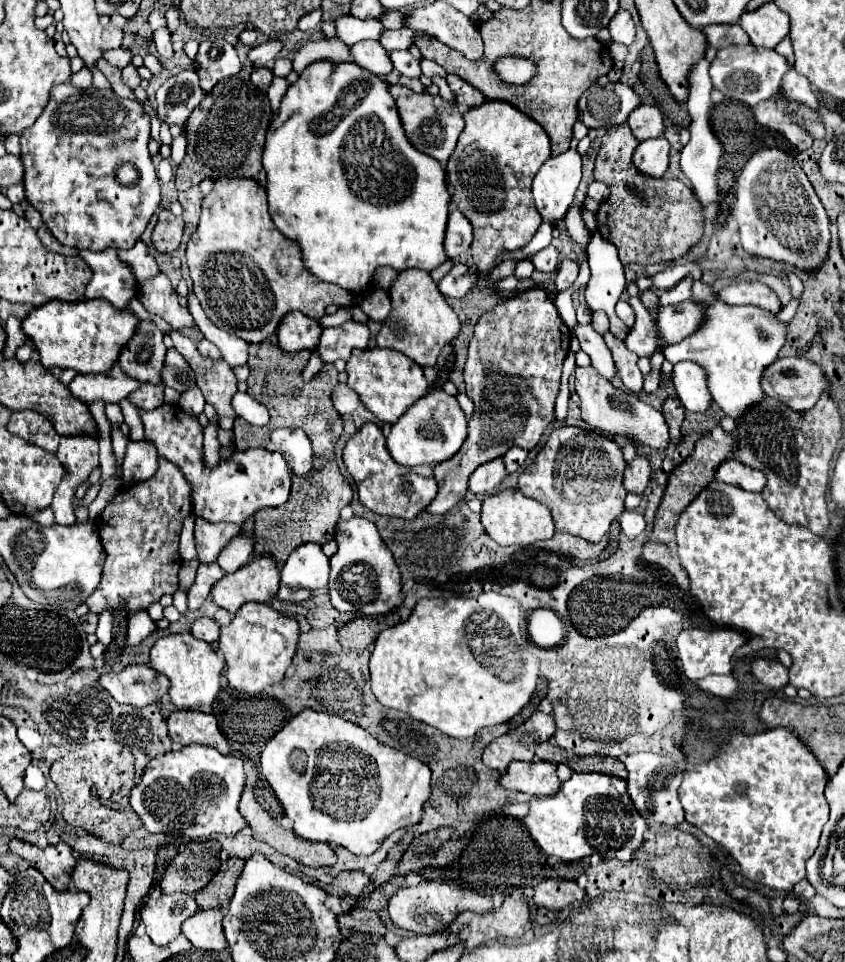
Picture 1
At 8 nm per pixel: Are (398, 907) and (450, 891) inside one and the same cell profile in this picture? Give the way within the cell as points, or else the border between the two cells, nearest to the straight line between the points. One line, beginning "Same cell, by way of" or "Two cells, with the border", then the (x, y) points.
Same cell, by way of (423, 903)

